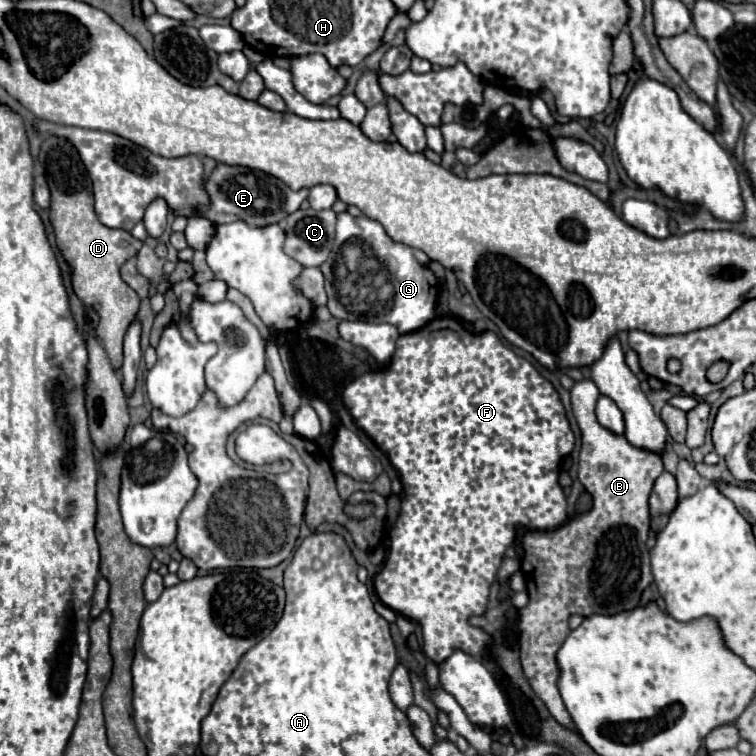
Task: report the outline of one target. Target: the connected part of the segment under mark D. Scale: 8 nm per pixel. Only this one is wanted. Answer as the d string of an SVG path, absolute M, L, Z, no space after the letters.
M53 134L45 136L37 158L43 170L49 172L47 182L51 188L51 224L55 230L57 246L73 270L73 290L85 306L93 306L97 310L97 336L101 338L113 368L119 370L123 364L123 334L141 306L139 294L123 282L119 270L139 252L143 242L125 230L113 230L99 222L93 210L91 178L83 160L79 158L79 152L67 138Z

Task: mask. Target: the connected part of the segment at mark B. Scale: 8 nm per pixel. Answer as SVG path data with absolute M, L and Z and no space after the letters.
M591 380L577 382L571 390L573 414L583 440L579 482L591 494L593 508L551 532L527 530L523 534L521 572L527 578L529 604L521 608L515 618L521 632L523 672L553 718L571 730L575 730L575 726L557 690L559 668L555 662L555 654L567 638L567 618L571 614L615 614L619 608L631 610L639 604L641 590L653 582L649 550L645 546L649 536L647 500L653 482L663 472L659 454L631 446L625 436L615 436L597 422L595 394L599 394L599 388Z

